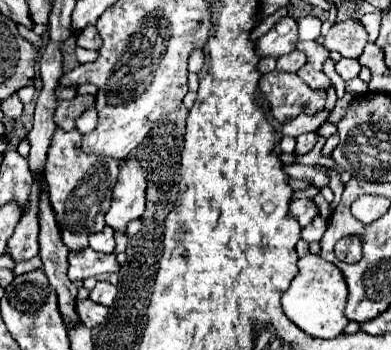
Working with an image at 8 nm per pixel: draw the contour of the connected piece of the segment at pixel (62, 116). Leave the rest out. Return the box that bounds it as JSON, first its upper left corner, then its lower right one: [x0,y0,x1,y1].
[54,95,94,131]

